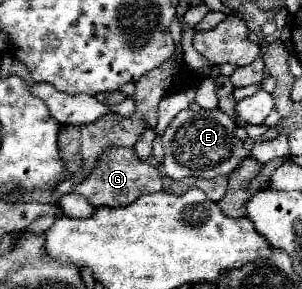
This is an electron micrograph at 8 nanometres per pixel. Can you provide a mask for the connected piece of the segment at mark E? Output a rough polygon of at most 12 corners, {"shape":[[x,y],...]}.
{"shape":[[187,108],[161,138],[165,176],[217,178],[245,160],[237,124]]}

